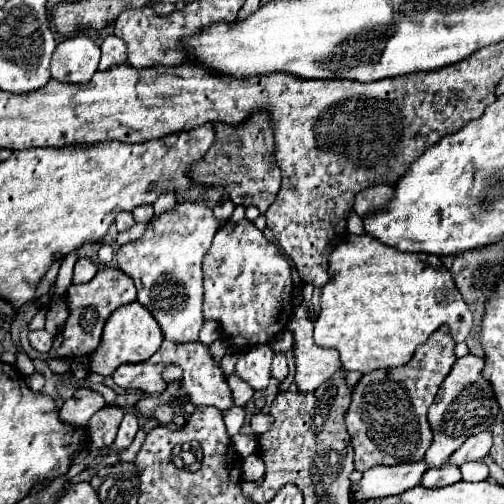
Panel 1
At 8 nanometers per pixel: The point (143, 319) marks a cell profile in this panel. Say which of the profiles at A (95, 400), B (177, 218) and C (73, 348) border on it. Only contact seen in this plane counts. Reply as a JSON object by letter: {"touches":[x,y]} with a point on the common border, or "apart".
{"A":"apart","B":{"touches":[152,317]},"C":{"touches":[105,325]}}

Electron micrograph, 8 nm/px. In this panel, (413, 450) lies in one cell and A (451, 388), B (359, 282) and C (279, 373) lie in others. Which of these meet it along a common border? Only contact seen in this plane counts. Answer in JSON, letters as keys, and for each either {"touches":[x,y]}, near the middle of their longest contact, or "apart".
{"A":{"touches":[430,406]},"B":{"touches":[415,349]},"C":"apart"}

